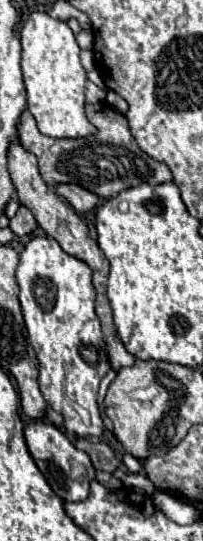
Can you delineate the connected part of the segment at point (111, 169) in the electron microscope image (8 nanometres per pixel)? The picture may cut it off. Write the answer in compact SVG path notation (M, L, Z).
M106 102L86 104L86 116L98 128L98 134L76 140L54 140L40 134L34 116L28 110L22 112L22 118L18 122L20 144L24 146L24 150L38 158L40 176L48 186L70 182L88 188L100 198L112 198L118 192L138 186L142 182L152 186L172 182L170 168L166 164L160 164L158 160L152 160L152 156L140 150L134 136L130 134L128 120L112 110L112 106L108 106Z

